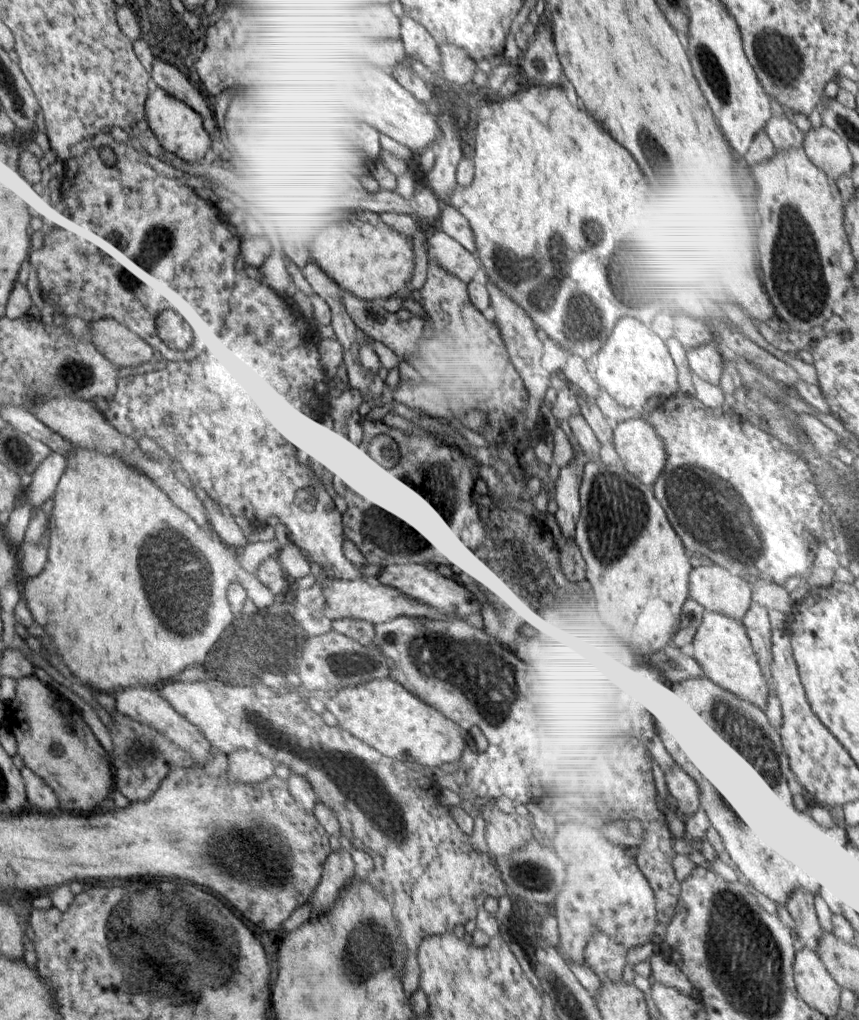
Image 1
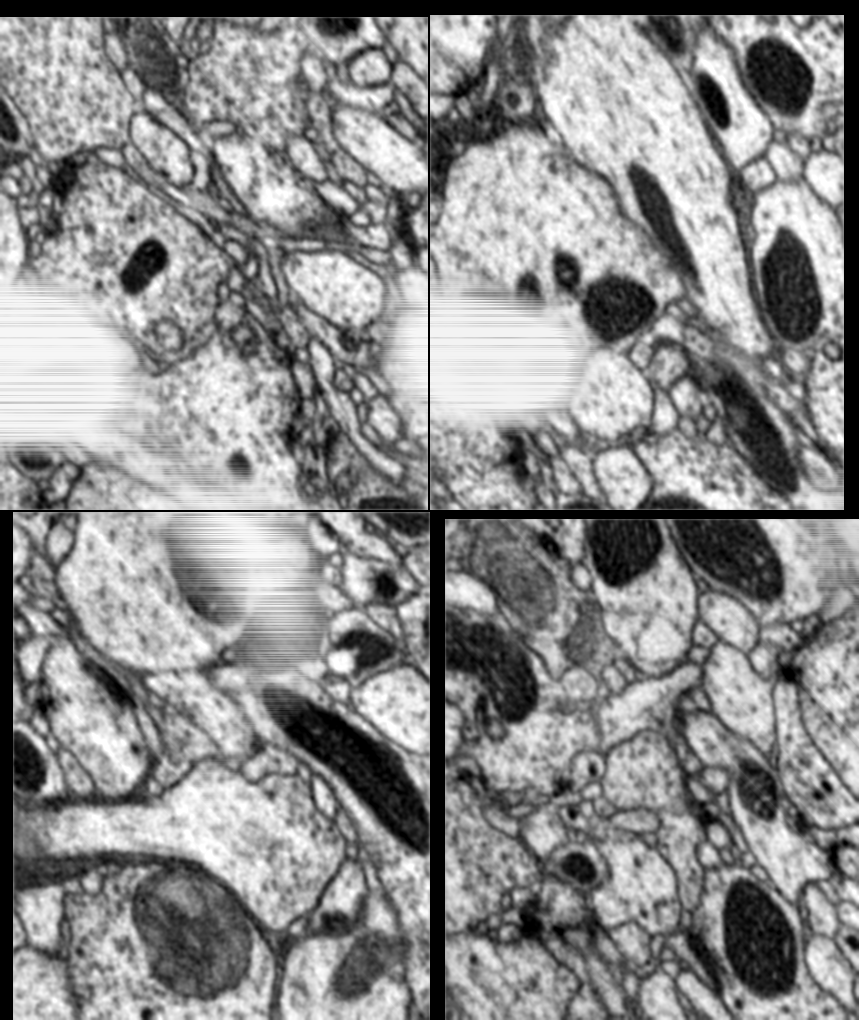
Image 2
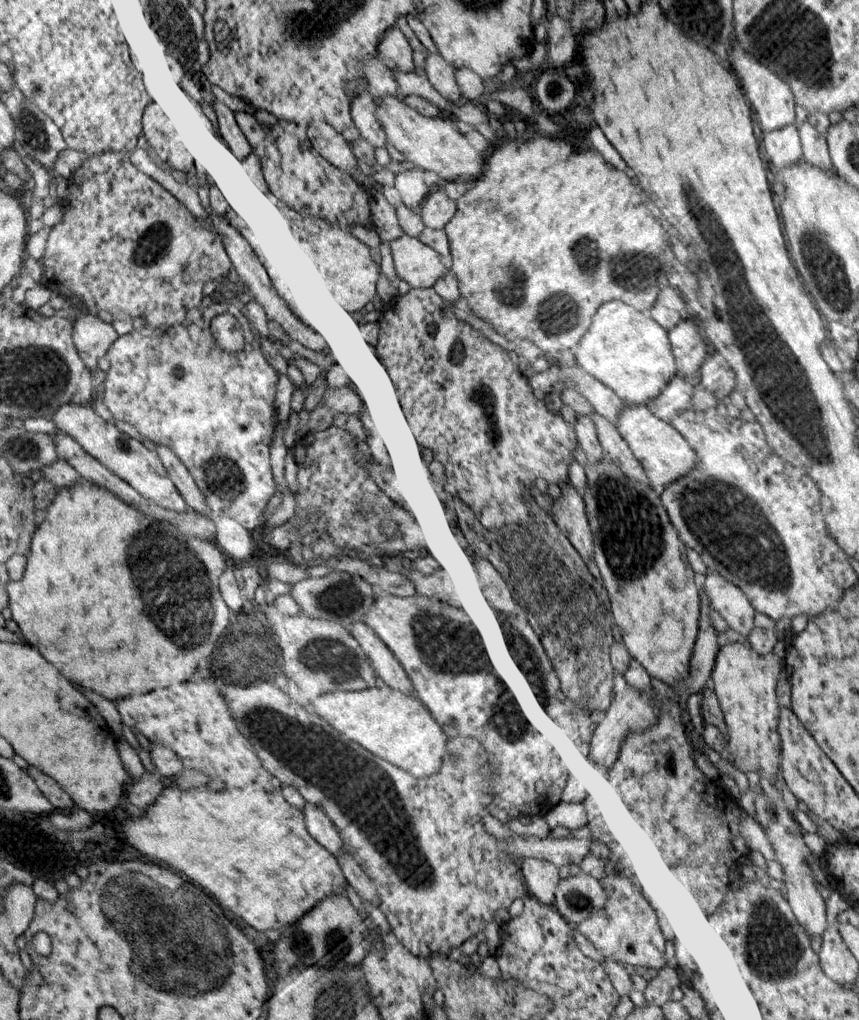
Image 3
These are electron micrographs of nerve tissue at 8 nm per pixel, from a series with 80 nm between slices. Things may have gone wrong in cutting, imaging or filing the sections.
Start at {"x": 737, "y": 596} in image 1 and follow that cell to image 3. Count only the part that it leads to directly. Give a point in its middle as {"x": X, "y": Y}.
{"x": 724, "y": 595}

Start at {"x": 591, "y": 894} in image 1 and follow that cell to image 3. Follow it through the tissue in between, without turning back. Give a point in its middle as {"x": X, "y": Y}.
{"x": 626, "y": 932}

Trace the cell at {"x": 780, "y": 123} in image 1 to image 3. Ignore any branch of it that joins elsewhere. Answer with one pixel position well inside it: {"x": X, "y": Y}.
{"x": 815, "y": 150}

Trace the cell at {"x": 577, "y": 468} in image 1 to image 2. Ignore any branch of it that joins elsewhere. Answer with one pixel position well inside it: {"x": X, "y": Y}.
{"x": 570, "y": 539}

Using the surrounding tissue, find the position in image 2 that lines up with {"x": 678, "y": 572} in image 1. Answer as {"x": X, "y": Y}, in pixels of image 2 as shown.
{"x": 686, "y": 594}

